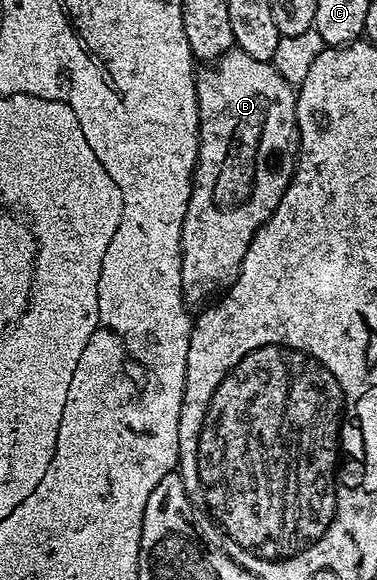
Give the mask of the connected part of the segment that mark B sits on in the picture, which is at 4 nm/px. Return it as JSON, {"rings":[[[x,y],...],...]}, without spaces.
{"rings":[[[232,47],[210,66],[203,66],[195,73],[195,107],[197,109],[197,151],[195,153],[195,171],[189,184],[187,213],[181,222],[181,255],[179,258],[179,290],[182,299],[188,305],[202,305],[212,298],[218,297],[231,287],[231,283],[239,277],[241,262],[249,250],[249,242],[253,242],[255,231],[271,217],[271,211],[279,205],[285,194],[291,177],[295,175],[297,163],[297,129],[295,127],[295,98],[297,92],[293,85],[275,69],[272,63],[257,62],[257,58],[249,58],[241,49]]]}

